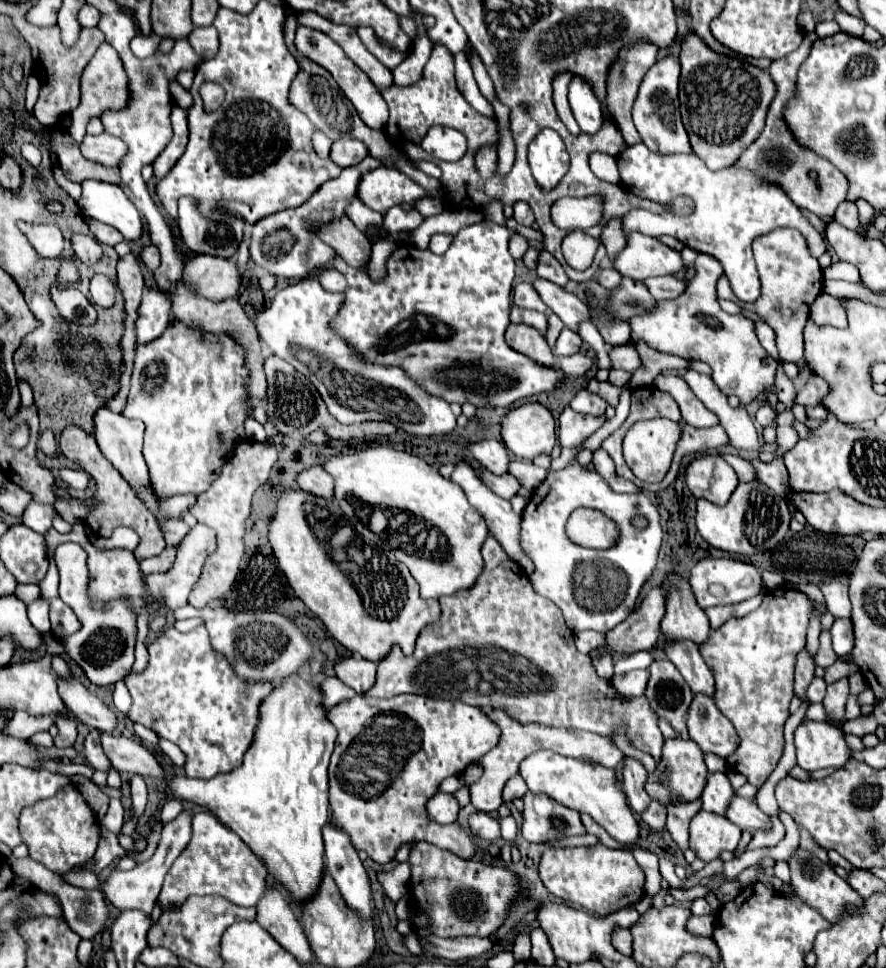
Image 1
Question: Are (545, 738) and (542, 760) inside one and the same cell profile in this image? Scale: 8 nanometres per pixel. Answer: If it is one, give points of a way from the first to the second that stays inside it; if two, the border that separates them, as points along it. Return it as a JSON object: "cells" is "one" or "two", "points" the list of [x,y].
{"cells":"two","points":[[519,774],[520,762],[529,755],[534,754],[534,752],[542,750],[554,751],[565,757],[581,758],[594,764],[597,763]]}

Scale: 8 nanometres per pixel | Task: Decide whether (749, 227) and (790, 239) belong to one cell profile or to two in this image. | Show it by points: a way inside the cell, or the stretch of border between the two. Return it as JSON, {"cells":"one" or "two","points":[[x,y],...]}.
{"cells":"two","points":[[758,271],[752,252],[753,241],[755,237],[778,228],[793,228],[800,231],[807,238],[811,253],[818,258]]}

